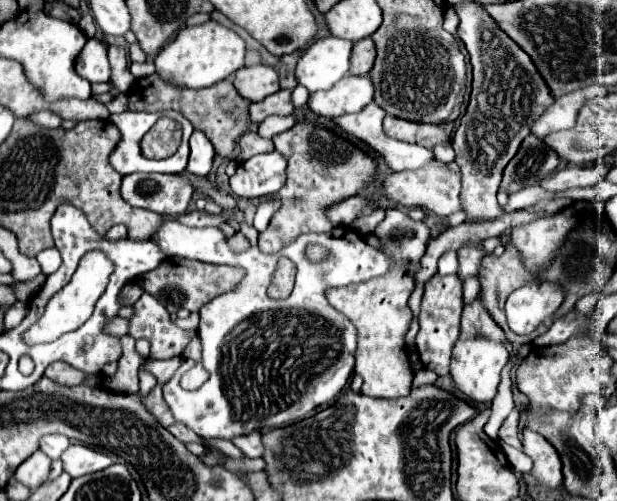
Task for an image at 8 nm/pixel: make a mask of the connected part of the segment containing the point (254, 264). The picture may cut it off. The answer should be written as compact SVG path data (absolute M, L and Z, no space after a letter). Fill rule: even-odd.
M173 218L165 220L165 226L157 230L153 240L167 256L239 264L247 272L239 290L217 296L199 310L199 338L203 344L201 362L209 372L209 380L195 392L181 390L181 376L195 366L193 360L185 360L163 386L163 396L179 422L185 422L203 438L221 440L289 426L307 418L317 406L331 402L353 372L357 328L339 310L329 306L323 292L331 286L347 286L385 276L395 266L391 256L373 250L353 228L341 226L333 228L333 232L301 234L293 244L275 254L265 254L259 246L235 252L229 248L221 228L189 228ZM309 244L325 246L331 252L331 260L311 264L305 258L305 248ZM279 256L287 256L295 262L297 278L289 298L271 300L267 296L269 274L275 270Z

